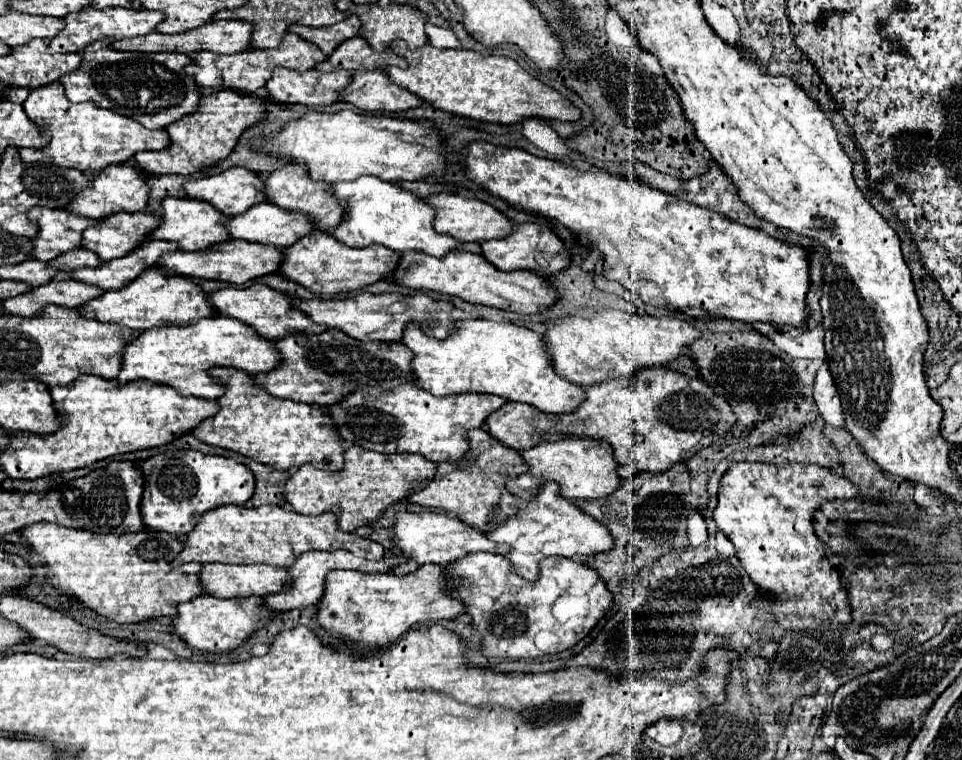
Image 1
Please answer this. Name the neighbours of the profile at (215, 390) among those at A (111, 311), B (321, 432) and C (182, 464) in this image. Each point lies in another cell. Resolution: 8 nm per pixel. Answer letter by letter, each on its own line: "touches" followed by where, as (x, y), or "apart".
A: touches (179, 325)
B: touches (228, 367)
C: apart

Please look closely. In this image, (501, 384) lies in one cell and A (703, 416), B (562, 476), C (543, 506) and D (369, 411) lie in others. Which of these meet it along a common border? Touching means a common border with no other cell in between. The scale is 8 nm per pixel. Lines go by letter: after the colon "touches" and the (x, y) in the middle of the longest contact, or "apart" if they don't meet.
A: touches (546, 412)
B: apart
C: apart
D: touches (460, 393)

